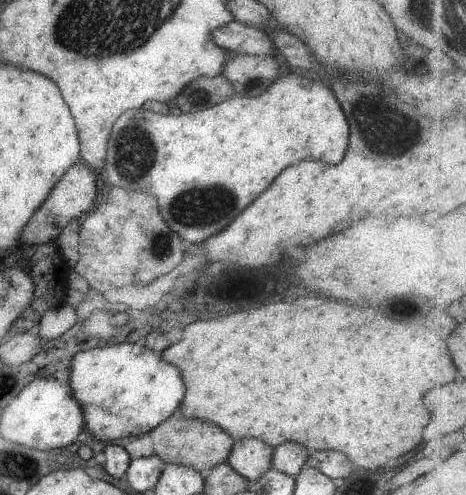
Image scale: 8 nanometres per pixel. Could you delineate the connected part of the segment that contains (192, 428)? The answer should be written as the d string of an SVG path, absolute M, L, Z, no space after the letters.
M177 412L169 415L148 433L153 443L154 454L159 456L164 463L191 467L203 479L215 465L226 460L234 443L234 440L217 425L199 419L184 419Z

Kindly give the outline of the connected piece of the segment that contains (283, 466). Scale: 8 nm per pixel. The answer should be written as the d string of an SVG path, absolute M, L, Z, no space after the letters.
M293 441L282 442L272 450L270 468L295 477L305 467L309 451Z

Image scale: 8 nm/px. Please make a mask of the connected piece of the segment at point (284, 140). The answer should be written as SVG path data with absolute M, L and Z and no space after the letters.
M280 74L261 94L254 97L244 97L233 94L222 103L204 108L200 111L181 113L179 115L160 115L151 111L139 109L129 109L122 112L117 120L112 124L112 130L109 134L107 152L105 157L105 180L111 186L123 188L123 190L143 190L151 196L155 196L159 212L163 216L163 220L167 226L185 242L197 244L217 234L219 230L223 230L247 204L251 204L263 190L267 189L273 178L279 174L284 168L298 163L302 160L316 160L323 164L337 164L339 160L343 160L343 150L348 143L348 124L344 114L339 110L339 104L335 100L334 95L329 90L325 82L318 81L314 75L297 76L295 74Z

